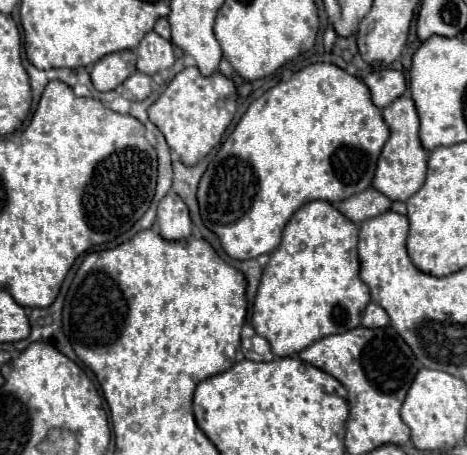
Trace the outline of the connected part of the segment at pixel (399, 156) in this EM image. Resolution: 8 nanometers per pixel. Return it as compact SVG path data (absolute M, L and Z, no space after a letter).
M409 95L395 99L395 103L383 109L383 119L389 125L391 137L379 155L371 187L383 191L383 195L387 195L391 201L407 201L411 195L415 195L415 191L419 191L427 175L427 151L419 141L419 117L413 99Z

